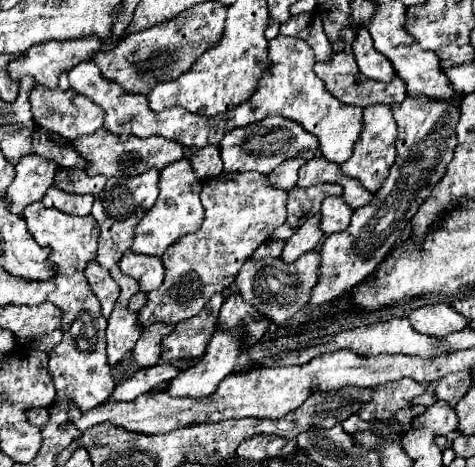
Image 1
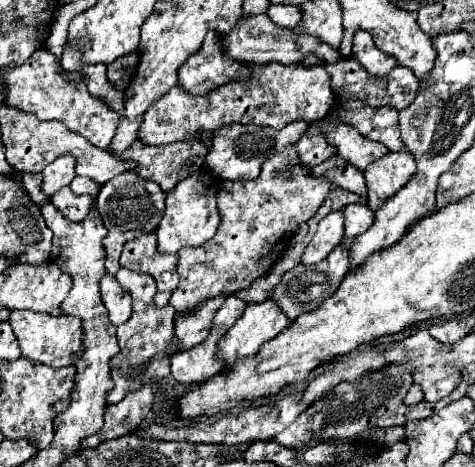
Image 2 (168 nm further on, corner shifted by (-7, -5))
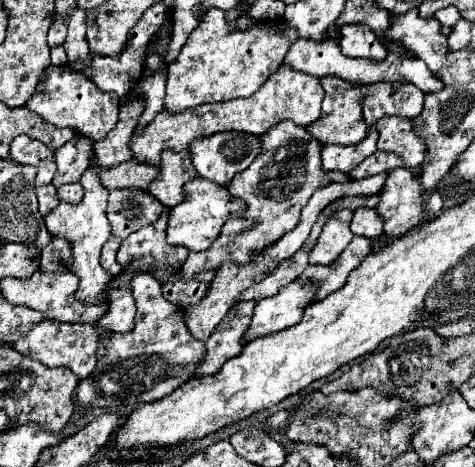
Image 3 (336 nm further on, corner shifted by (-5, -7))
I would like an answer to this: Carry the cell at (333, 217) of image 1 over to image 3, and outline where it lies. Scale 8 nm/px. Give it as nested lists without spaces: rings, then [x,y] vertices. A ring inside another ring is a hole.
[[[357,208],[351,222],[351,232],[367,238],[383,236],[383,220],[379,212],[375,208]]]

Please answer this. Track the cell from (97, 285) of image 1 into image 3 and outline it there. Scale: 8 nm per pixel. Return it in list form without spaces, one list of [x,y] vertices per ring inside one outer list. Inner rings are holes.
[[[115,288],[109,292],[109,310],[101,316],[99,326],[109,332],[131,332],[135,324],[135,300],[125,288]]]

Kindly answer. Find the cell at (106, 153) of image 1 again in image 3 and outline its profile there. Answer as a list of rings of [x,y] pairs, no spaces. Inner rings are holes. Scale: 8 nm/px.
[[[163,152],[159,170],[161,174],[151,182],[149,192],[161,200],[161,204],[173,208],[173,204],[179,204],[185,198],[183,186],[197,176],[189,152]]]

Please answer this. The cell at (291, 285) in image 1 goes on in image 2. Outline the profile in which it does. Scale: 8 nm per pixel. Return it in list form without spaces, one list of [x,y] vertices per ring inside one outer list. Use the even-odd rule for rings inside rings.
[[[337,246],[325,260],[311,264],[311,266],[297,264],[293,270],[285,272],[281,282],[271,290],[269,300],[273,300],[279,308],[283,308],[283,312],[289,320],[295,320],[299,314],[305,314],[305,312],[319,308],[329,296],[333,296],[335,290],[339,288],[343,276],[347,274],[347,270],[349,270],[347,250],[343,246]]]

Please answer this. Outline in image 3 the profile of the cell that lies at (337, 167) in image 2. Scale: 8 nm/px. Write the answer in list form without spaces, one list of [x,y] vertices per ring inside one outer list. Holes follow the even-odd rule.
[[[371,128],[365,140],[353,146],[339,146],[339,144],[329,144],[323,146],[321,160],[323,160],[323,170],[339,170],[343,174],[349,174],[361,160],[365,160],[369,154],[377,150],[377,130]]]

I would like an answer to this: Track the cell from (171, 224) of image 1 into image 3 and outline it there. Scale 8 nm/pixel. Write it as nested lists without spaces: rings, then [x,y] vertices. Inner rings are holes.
[[[193,178],[191,182],[185,184],[185,200],[171,208],[171,218],[169,218],[169,228],[167,228],[167,240],[169,244],[185,246],[193,252],[207,250],[213,240],[221,234],[223,224],[227,218],[243,216],[245,214],[245,202],[231,196],[225,186],[213,184],[211,180],[205,178]]]

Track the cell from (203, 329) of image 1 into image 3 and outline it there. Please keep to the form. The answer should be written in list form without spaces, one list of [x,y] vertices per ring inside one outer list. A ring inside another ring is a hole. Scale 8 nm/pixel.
[[[239,302],[235,304],[225,318],[217,324],[213,334],[207,340],[207,354],[199,364],[199,376],[207,376],[219,372],[221,366],[241,354],[243,346],[241,336],[245,336],[245,328],[249,328],[249,320],[253,316],[255,302]]]

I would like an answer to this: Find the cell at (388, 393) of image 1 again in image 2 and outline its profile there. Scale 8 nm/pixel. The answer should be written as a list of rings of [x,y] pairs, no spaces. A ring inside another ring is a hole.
[[[411,384],[407,396],[403,398],[403,404],[405,404],[405,406],[413,406],[413,404],[419,404],[421,400],[423,400],[423,392],[421,392],[421,388],[419,388],[417,384]]]

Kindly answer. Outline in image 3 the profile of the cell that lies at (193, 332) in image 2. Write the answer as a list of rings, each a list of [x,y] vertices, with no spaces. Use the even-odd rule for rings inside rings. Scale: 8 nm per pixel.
[[[383,172],[383,174],[375,174],[375,176],[369,176],[369,178],[363,178],[363,180],[349,180],[349,182],[343,182],[343,184],[327,184],[325,188],[317,190],[311,200],[307,202],[307,206],[303,208],[301,212],[301,218],[299,218],[299,224],[287,232],[281,240],[277,240],[277,244],[271,244],[269,248],[265,248],[265,252],[261,252],[261,256],[253,256],[253,264],[223,264],[219,270],[217,270],[217,276],[215,280],[211,282],[211,288],[207,292],[207,296],[201,300],[201,304],[195,304],[195,306],[189,306],[185,310],[185,322],[191,330],[191,334],[197,338],[197,340],[207,340],[209,334],[215,330],[215,326],[221,322],[221,318],[229,312],[229,308],[233,304],[237,304],[241,300],[241,292],[257,282],[261,282],[269,272],[273,272],[277,268],[279,262],[287,260],[289,256],[293,256],[301,246],[303,242],[307,240],[309,232],[311,232],[311,226],[315,224],[317,216],[323,212],[325,206],[329,206],[333,200],[339,200],[339,198],[345,198],[345,196],[371,196],[371,194],[379,194],[381,188],[385,186],[385,174],[389,172]]]

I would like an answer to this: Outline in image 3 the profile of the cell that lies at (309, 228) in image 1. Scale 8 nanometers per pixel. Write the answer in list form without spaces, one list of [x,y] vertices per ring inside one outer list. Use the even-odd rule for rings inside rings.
[[[339,210],[335,212],[335,216],[327,220],[315,248],[311,250],[311,256],[309,256],[311,264],[327,266],[327,264],[333,264],[333,260],[337,260],[337,256],[353,238],[349,230],[351,218],[353,218],[351,210]]]

